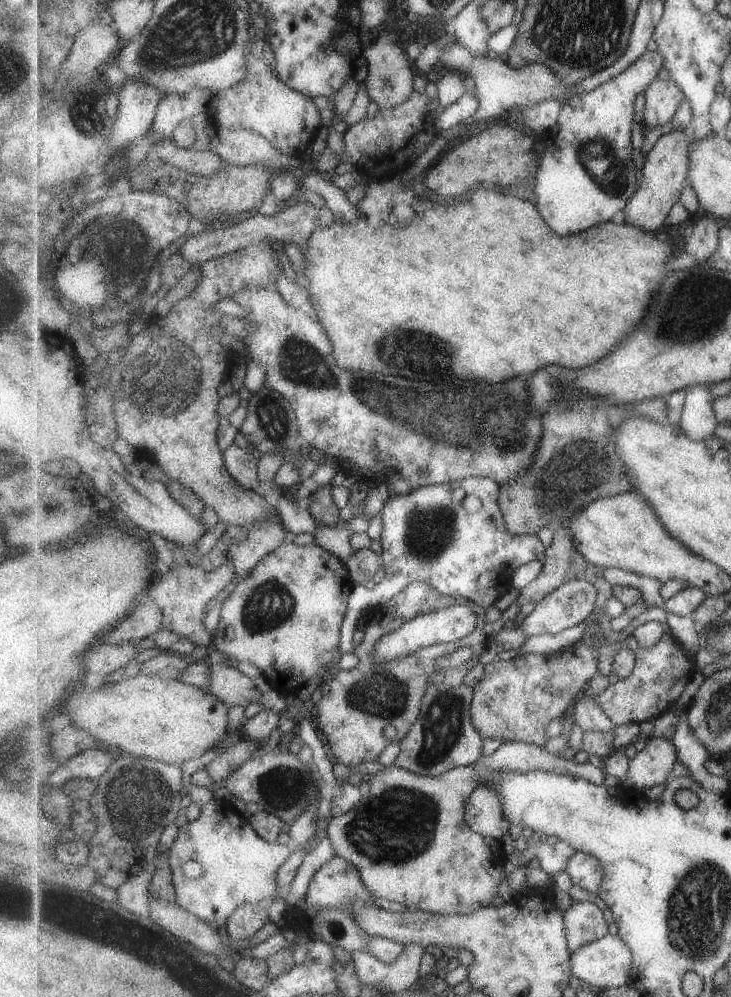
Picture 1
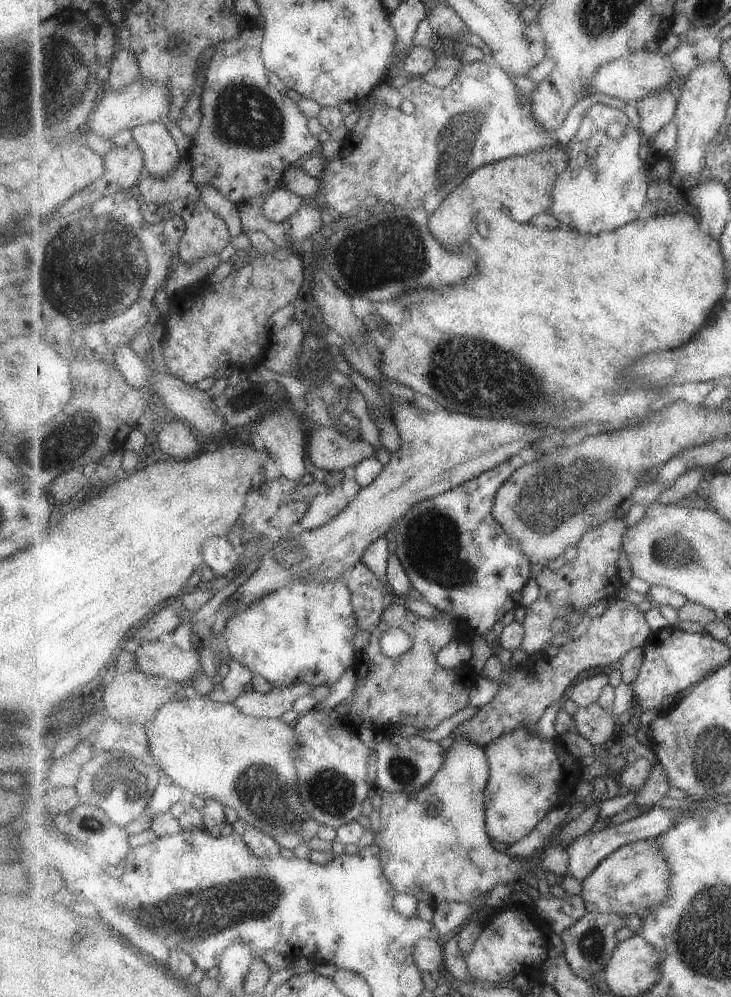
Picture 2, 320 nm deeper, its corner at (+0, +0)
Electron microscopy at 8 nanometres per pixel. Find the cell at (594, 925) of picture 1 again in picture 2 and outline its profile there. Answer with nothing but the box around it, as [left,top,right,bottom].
[560,911,636,981]

